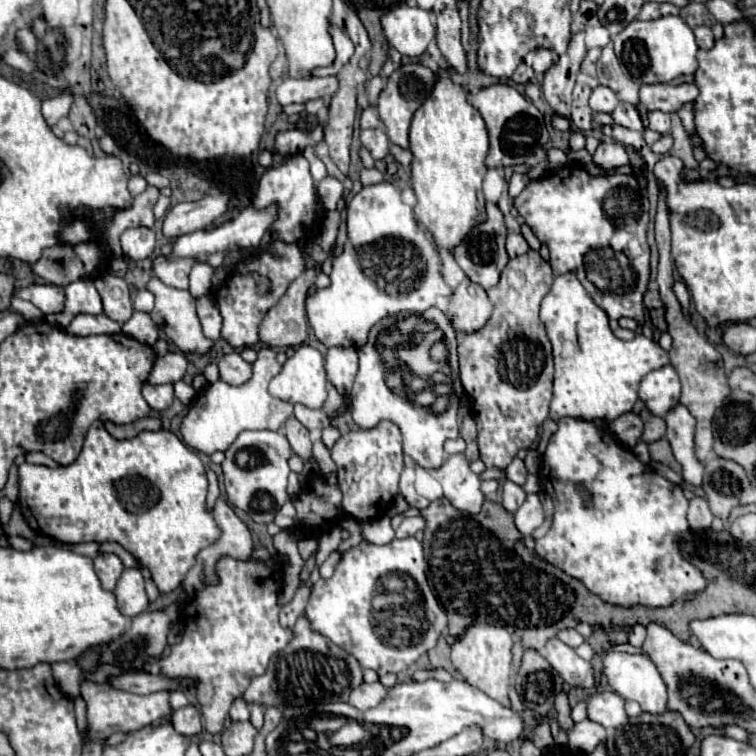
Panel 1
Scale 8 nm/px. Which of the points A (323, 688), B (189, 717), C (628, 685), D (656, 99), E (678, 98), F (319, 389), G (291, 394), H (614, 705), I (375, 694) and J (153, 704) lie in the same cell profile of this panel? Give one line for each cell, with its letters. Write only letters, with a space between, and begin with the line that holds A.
A
B
C
D E
F G
H
I
J

